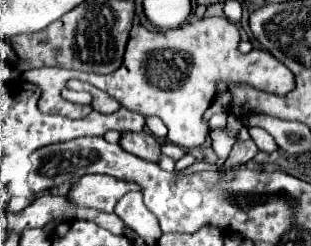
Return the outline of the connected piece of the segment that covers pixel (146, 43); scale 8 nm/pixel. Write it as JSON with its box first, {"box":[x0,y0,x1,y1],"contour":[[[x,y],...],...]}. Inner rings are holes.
{"box":[23,17,295,149],"contour":[[[203,17],[195,23],[185,23],[177,29],[169,31],[151,31],[143,25],[133,25],[125,49],[125,57],[121,67],[115,73],[109,75],[95,75],[95,73],[85,73],[85,71],[71,71],[71,69],[57,69],[57,67],[43,67],[43,69],[31,69],[23,73],[23,79],[35,83],[41,89],[41,99],[39,99],[39,109],[43,113],[57,113],[71,119],[80,119],[90,113],[90,105],[78,105],[66,101],[59,93],[65,87],[69,79],[79,79],[95,85],[97,89],[109,93],[113,99],[123,101],[125,109],[131,109],[143,117],[159,117],[169,129],[167,141],[183,147],[183,149],[193,149],[205,143],[207,133],[209,133],[209,123],[203,119],[203,113],[209,109],[217,95],[217,83],[223,81],[227,87],[233,83],[245,83],[255,89],[263,89],[267,93],[275,95],[287,95],[291,89],[295,89],[295,75],[281,63],[277,61],[271,53],[263,49],[253,49],[251,53],[243,55],[237,49],[239,43],[239,29],[227,21],[225,17]]]}

